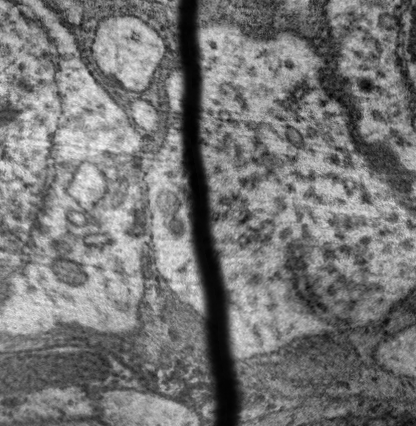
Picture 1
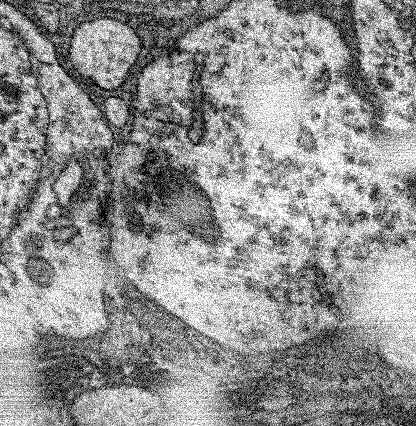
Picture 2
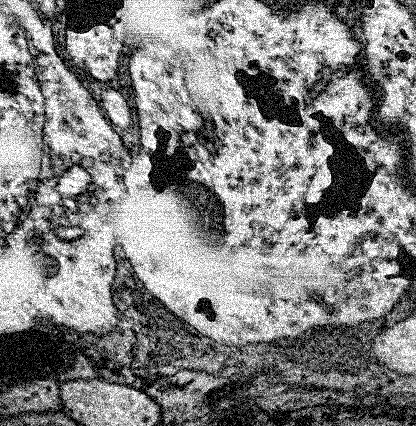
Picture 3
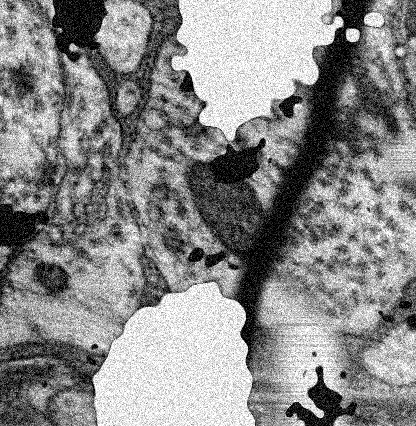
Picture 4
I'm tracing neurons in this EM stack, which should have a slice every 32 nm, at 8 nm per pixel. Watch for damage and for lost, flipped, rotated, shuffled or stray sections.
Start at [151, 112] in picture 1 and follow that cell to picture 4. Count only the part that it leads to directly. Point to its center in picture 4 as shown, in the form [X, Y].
[129, 94]

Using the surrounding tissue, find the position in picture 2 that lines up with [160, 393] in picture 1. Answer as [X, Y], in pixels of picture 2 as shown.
[129, 384]

